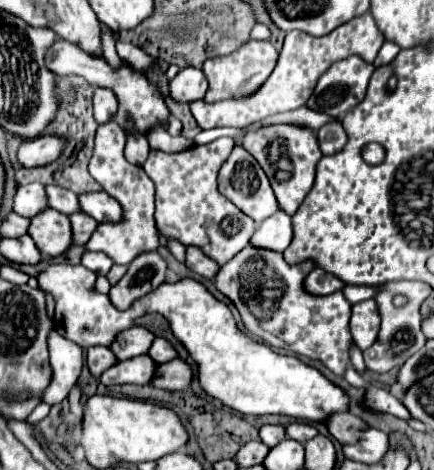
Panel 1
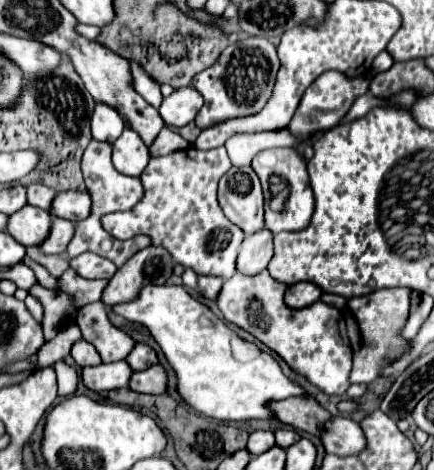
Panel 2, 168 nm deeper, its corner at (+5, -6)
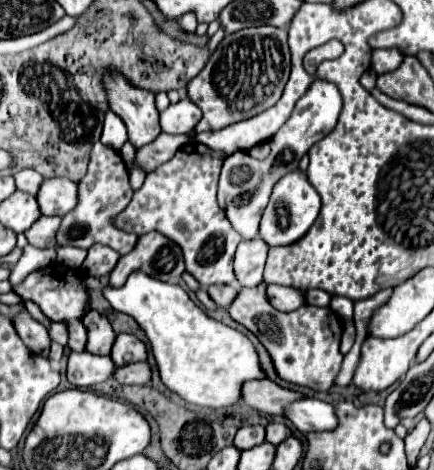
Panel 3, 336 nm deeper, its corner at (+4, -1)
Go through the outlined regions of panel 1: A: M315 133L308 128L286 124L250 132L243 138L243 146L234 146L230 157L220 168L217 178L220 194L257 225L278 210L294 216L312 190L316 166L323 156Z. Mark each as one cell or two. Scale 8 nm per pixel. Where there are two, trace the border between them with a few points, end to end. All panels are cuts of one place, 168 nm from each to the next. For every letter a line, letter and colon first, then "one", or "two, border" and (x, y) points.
A: two, border (243, 146), (259, 164), (267, 177), (279, 209)

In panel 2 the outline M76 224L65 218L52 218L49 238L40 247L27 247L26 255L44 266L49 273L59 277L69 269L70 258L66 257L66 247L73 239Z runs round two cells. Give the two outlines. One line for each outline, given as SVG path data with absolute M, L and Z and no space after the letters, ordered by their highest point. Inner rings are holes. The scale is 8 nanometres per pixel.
M52 218L49 238L41 244L40 250L46 255L65 255L70 239L73 239L76 224L65 218Z
M27 247L25 254L44 266L53 277L59 280L59 277L69 269L70 258L66 255L46 255L40 249L40 247Z

